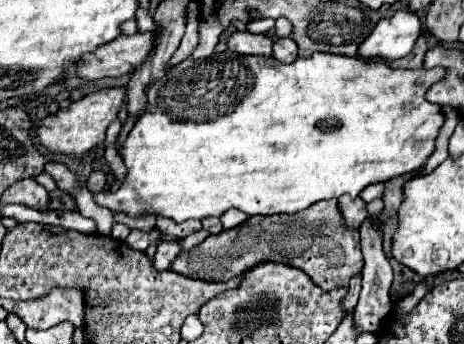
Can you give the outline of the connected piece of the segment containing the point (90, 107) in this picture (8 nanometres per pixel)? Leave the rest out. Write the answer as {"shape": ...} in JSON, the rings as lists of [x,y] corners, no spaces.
{"shape":[[[106,88],[100,92],[92,92],[78,102],[72,102],[68,108],[62,108],[56,114],[48,114],[46,118],[42,118],[36,130],[38,142],[52,154],[82,156],[100,142],[104,142],[106,128],[118,116],[122,102],[124,102],[124,88]]]}

